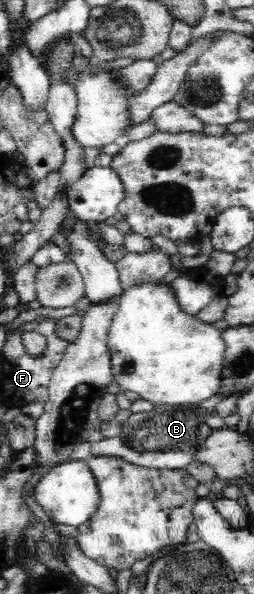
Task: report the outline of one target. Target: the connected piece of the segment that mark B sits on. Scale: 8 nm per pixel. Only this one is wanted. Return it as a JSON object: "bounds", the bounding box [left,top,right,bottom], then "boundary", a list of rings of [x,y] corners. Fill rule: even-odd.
{"bounds":[90,404,214,469],"boundary":[[[198,404],[174,407],[155,405],[153,411],[131,415],[122,423],[119,435],[90,443],[92,456],[122,457],[138,466],[150,469],[184,469],[194,460],[194,451],[214,429],[206,425],[208,414]]]}

